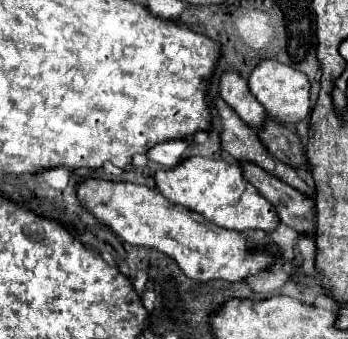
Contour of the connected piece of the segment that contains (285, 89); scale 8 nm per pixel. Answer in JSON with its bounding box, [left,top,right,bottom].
[249,59,309,123]

